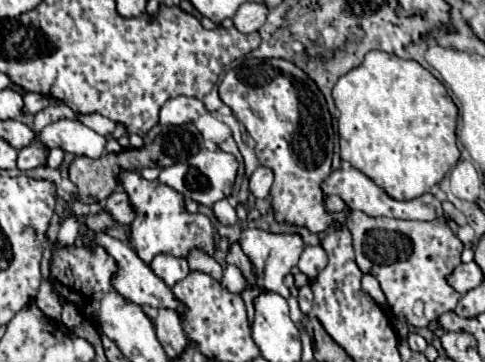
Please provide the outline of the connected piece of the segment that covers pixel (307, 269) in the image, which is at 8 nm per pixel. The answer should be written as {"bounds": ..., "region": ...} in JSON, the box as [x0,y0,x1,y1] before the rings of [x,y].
{"bounds":[298,245,326,279],"region":[[[306,245],[302,255],[300,255],[300,261],[298,261],[298,269],[308,275],[310,279],[316,277],[316,273],[320,273],[320,269],[324,269],[326,265],[326,253],[320,245]]]}

